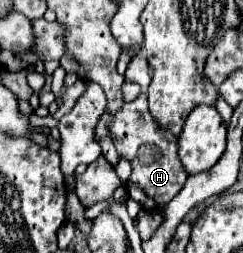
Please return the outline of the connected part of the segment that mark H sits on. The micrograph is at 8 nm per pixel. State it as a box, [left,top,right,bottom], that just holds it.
[111,93,187,211]

